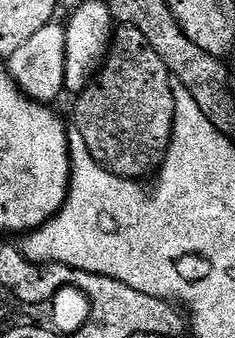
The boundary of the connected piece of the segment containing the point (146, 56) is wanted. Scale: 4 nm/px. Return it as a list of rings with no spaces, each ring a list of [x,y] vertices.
[[[120,26],[113,31],[100,71],[75,97],[74,131],[82,134],[82,142],[107,172],[143,181],[164,163],[174,124],[173,79],[139,30]]]

